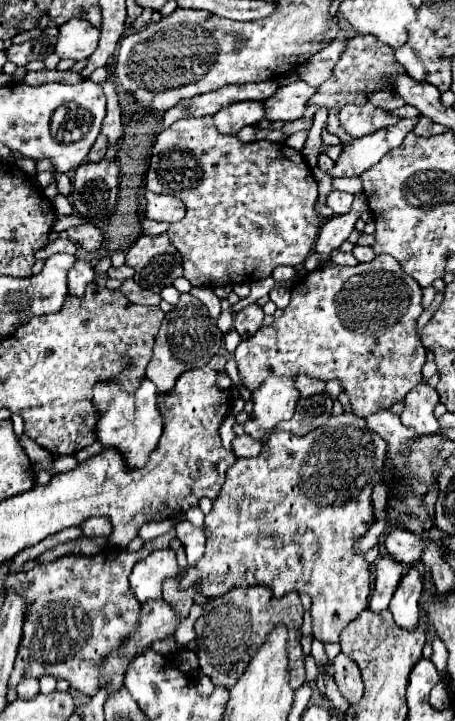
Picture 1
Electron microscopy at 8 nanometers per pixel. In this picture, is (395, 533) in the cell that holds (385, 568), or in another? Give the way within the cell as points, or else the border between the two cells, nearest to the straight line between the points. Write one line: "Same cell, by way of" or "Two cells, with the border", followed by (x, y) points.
Two cells, with the border (384, 553), (388, 553), (390, 556), (392, 556), (392, 558), (395, 558), (398, 562), (401, 562), (406, 567)

